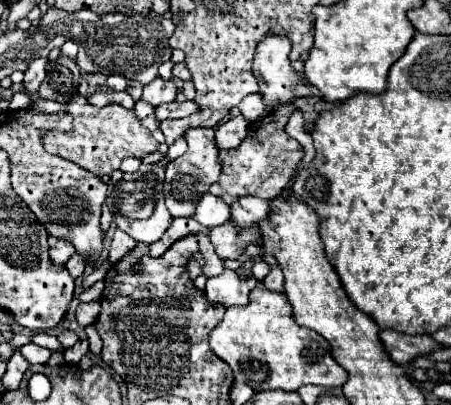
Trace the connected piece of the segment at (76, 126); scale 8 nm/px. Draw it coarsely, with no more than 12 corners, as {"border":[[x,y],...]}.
{"border":[[69,101],[73,133],[43,133],[53,155],[111,175],[157,151],[133,109]]}

